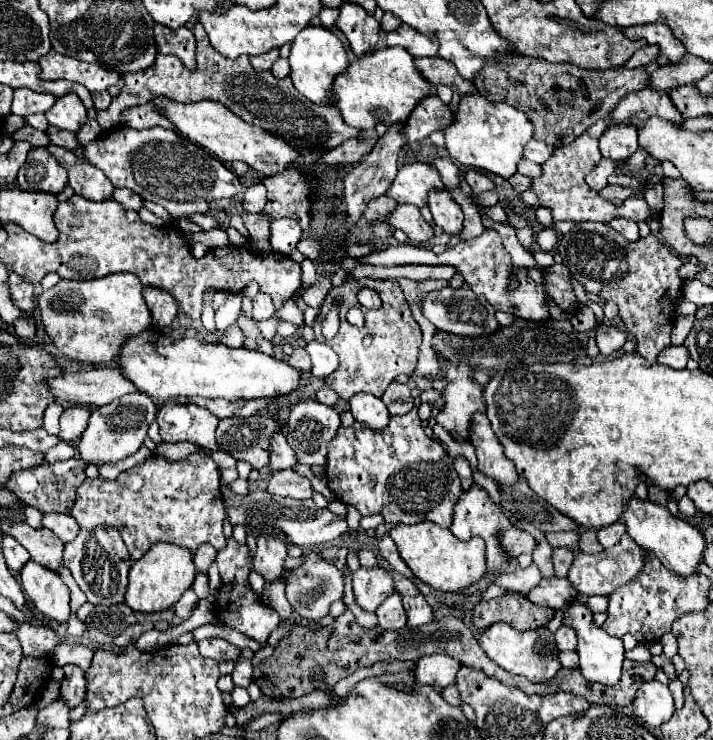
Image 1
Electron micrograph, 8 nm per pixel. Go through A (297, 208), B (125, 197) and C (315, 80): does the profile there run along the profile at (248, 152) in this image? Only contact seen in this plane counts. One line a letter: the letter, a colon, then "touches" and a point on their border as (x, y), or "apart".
A: touches (275, 174)
B: apart
C: apart

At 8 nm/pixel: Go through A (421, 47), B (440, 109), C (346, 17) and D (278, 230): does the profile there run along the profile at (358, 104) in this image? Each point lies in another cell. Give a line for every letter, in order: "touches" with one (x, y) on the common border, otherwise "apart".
A: touches (400, 47)
B: touches (418, 102)
C: touches (369, 52)
D: apart

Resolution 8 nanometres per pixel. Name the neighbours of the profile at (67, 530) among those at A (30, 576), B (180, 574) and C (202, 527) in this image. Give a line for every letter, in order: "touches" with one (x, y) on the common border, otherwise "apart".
A: apart
B: apart
C: touches (75, 520)

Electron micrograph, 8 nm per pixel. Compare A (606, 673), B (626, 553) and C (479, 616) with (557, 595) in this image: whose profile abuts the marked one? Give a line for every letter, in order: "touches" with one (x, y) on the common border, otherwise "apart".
A: touches (571, 602)
B: touches (574, 587)
C: touches (538, 603)

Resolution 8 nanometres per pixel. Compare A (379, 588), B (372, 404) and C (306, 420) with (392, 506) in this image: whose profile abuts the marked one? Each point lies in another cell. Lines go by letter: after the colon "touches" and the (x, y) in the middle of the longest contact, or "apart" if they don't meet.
A: apart
B: touches (372, 428)
C: touches (329, 444)

